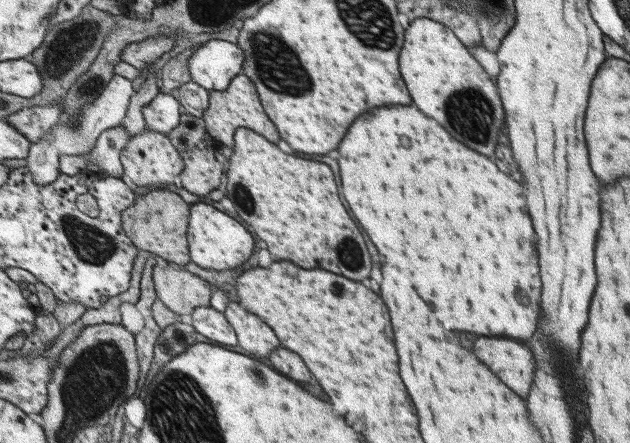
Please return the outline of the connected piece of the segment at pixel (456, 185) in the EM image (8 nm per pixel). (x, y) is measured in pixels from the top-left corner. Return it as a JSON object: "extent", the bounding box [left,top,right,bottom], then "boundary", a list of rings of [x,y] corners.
{"extent":[335,105,541,341],"boundary":[[[415,105],[381,107],[381,109],[373,109],[369,113],[361,113],[361,117],[357,117],[357,121],[353,121],[353,129],[349,129],[349,137],[345,137],[345,141],[341,141],[341,149],[335,149],[335,153],[337,153],[335,161],[339,163],[339,177],[341,177],[341,197],[345,197],[345,205],[349,205],[349,213],[353,213],[353,217],[357,217],[357,225],[361,225],[361,229],[365,229],[365,235],[371,239],[371,243],[375,245],[379,255],[385,257],[385,263],[391,263],[393,267],[397,267],[405,275],[409,275],[409,279],[413,281],[413,289],[417,289],[417,293],[421,293],[421,297],[429,299],[433,309],[437,309],[437,315],[441,315],[441,319],[445,323],[449,323],[449,329],[469,331],[469,333],[485,335],[485,337],[509,337],[519,341],[526,341],[531,337],[540,313],[541,281],[537,275],[539,269],[537,269],[537,255],[533,249],[535,235],[531,229],[531,221],[527,217],[521,189],[511,177],[507,177],[505,173],[495,169],[495,165],[487,157],[483,157],[483,155],[467,149],[459,141],[451,139],[443,131],[443,127],[439,127],[435,121],[431,121],[421,111],[417,111]]]}

